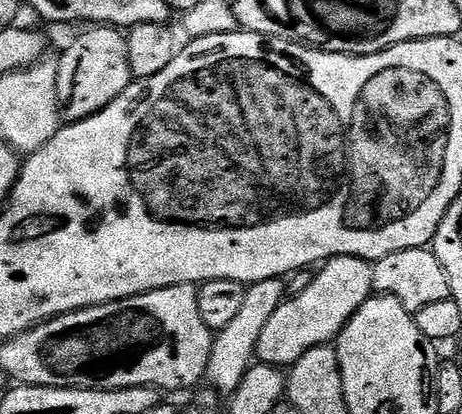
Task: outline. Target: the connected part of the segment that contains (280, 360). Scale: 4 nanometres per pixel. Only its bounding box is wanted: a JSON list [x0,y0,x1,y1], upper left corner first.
[254,255,374,369]

